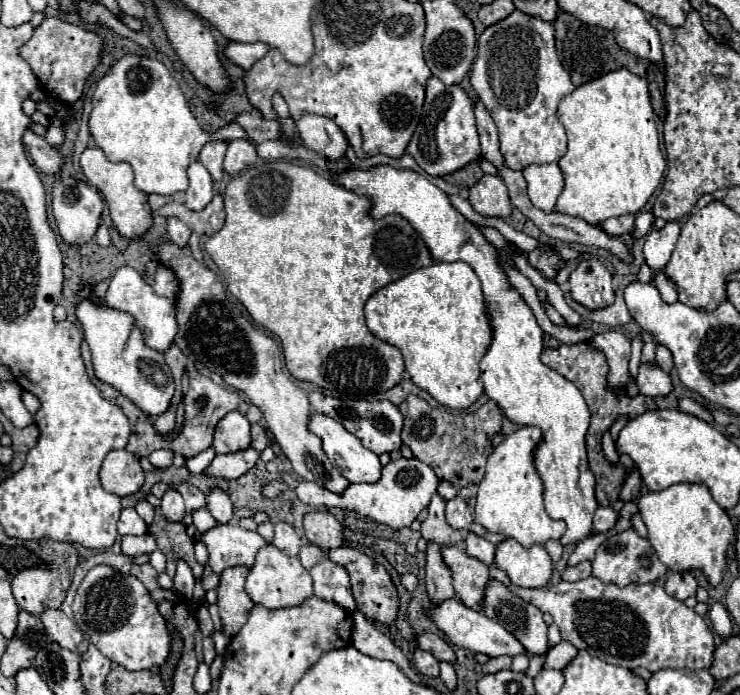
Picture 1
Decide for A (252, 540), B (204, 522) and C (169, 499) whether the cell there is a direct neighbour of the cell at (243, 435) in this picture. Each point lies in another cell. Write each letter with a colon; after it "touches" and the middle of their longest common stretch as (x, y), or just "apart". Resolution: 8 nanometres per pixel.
A: apart
B: apart
C: apart

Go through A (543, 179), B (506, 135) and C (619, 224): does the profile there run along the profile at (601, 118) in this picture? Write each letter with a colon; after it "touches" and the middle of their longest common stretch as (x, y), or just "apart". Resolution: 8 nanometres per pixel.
A: touches (563, 185)
B: touches (562, 124)
C: touches (617, 216)

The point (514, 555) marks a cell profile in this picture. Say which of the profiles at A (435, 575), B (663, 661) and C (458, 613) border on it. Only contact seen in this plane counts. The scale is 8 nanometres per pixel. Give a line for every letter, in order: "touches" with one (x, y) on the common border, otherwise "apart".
A: apart
B: touches (511, 580)
C: apart

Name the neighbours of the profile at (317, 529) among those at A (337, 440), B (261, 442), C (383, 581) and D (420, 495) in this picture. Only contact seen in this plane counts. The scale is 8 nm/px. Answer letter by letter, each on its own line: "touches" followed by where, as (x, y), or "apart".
A: apart
B: apart
C: touches (335, 547)
D: touches (323, 508)

